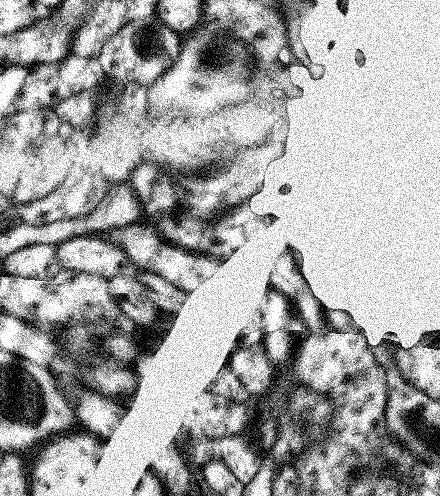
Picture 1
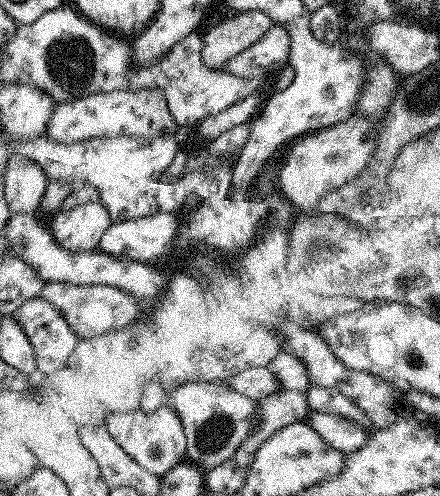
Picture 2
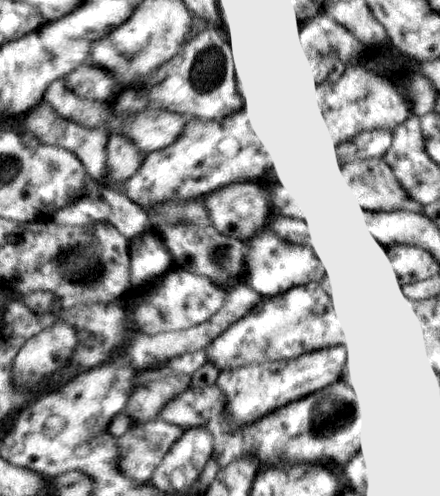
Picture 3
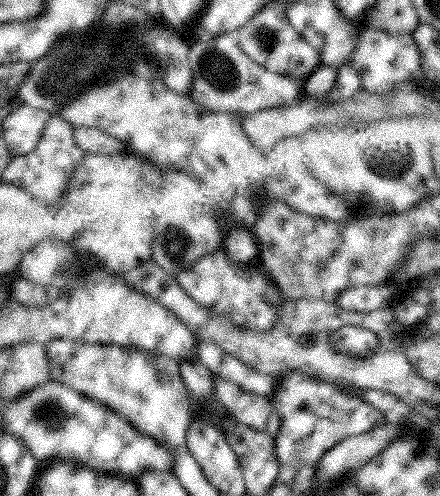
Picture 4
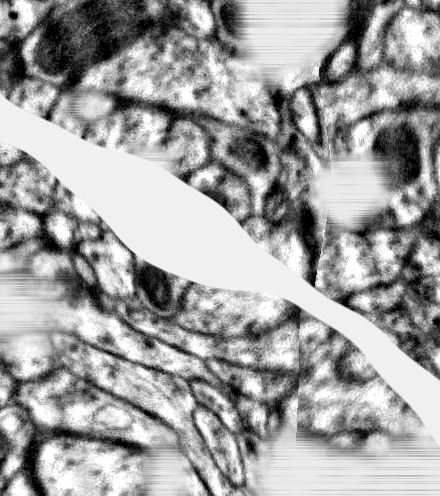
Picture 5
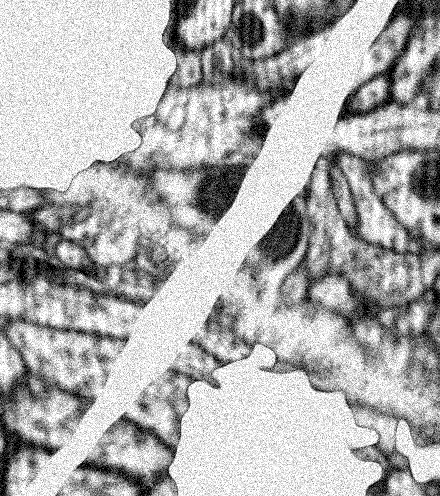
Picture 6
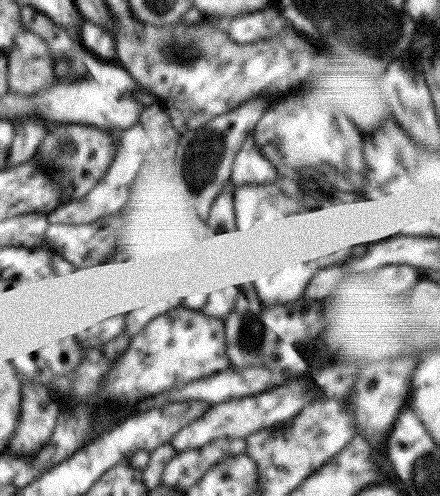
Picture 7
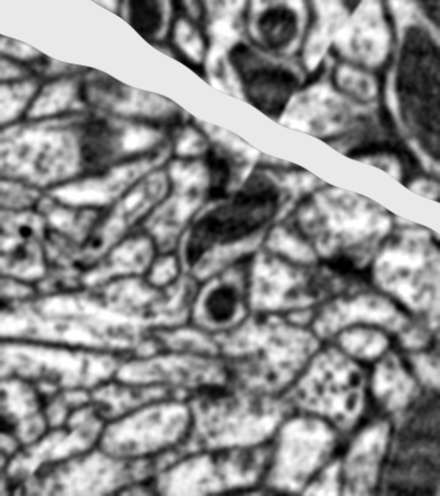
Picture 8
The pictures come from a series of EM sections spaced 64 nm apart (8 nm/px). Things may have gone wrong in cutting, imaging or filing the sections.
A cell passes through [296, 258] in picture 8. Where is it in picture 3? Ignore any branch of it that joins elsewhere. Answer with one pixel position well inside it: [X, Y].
[238, 209]

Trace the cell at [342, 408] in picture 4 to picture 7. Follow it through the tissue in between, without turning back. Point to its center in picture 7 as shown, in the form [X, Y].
[120, 493]

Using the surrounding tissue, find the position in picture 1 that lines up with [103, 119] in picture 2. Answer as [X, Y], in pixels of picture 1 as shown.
[42, 343]

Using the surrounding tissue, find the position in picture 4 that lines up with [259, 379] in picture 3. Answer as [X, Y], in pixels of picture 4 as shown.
[131, 363]

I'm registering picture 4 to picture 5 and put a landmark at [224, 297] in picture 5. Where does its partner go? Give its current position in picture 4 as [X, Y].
[235, 279]

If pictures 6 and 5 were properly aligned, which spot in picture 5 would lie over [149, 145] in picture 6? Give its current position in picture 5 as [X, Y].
[175, 80]

